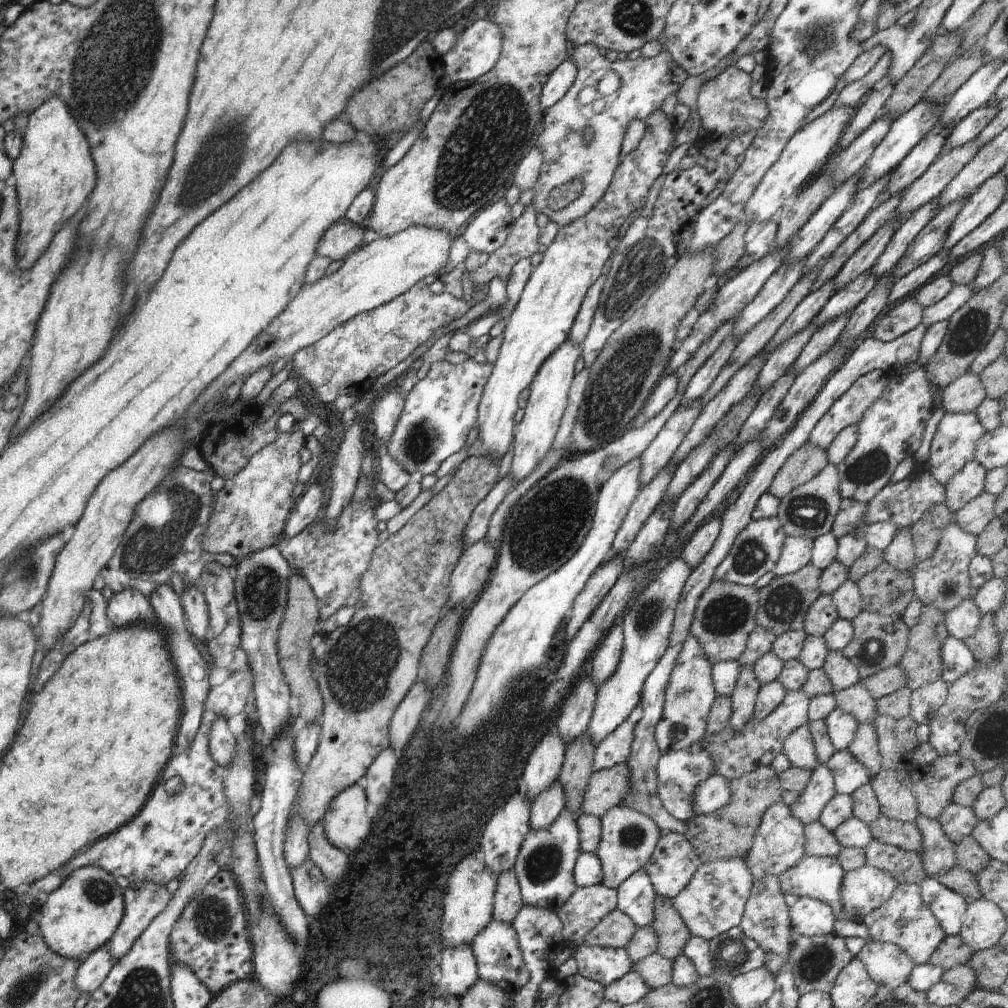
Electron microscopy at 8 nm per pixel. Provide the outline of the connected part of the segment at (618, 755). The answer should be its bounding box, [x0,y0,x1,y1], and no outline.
[593,719,638,771]

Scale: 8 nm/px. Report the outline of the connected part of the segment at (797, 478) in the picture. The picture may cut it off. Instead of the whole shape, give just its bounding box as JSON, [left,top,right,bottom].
[770,442,828,500]

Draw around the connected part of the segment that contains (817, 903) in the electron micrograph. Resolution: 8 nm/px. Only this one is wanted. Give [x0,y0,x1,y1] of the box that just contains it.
[790,897,835,937]

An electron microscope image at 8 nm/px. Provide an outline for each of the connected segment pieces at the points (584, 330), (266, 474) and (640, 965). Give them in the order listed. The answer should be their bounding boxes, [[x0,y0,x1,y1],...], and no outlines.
[[567,274,605,346],[200,431,306,560],[632,952,672,989]]

